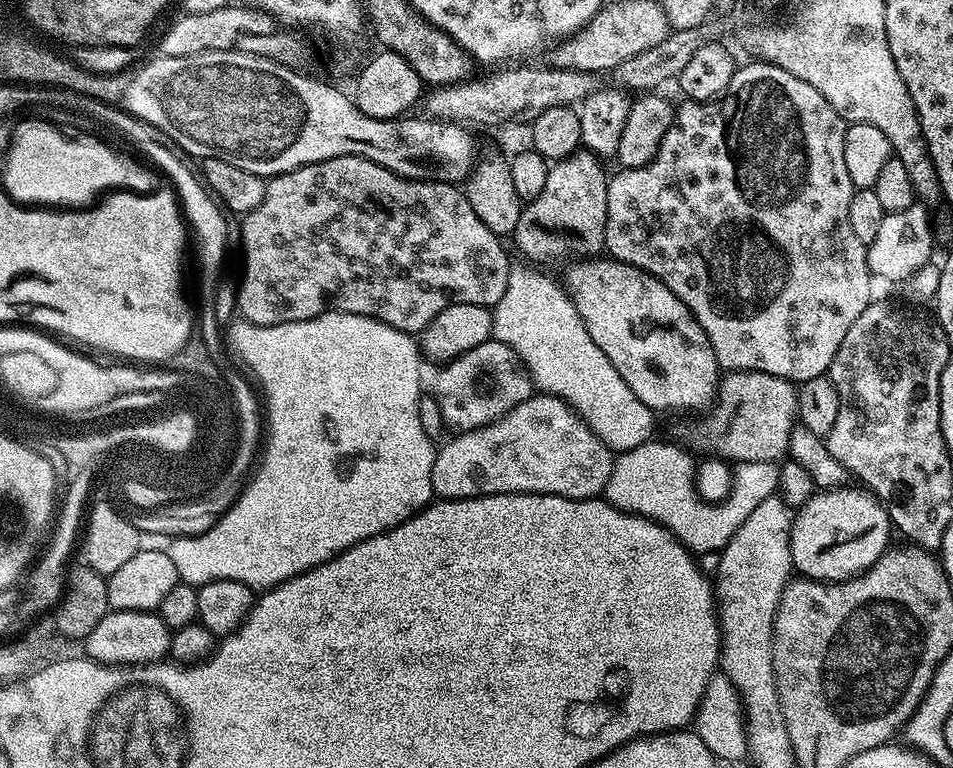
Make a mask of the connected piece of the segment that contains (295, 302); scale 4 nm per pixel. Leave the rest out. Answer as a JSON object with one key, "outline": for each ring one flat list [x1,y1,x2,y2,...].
{"outline":[[361,156,330,158,271,177,266,183,266,194,262,203,243,217,240,248,244,252,244,277,238,280,236,307,243,319,258,326,313,320,324,312,349,312,381,320,400,332,419,334,435,316,442,314,442,310,446,310,446,306,451,304,477,304,483,308,496,305,498,298,506,294,506,278,512,269,504,244,505,241,495,236,486,226,486,222,482,222,478,214,474,214,474,206,470,206,467,196,457,185,444,184,441,180,408,180]]}

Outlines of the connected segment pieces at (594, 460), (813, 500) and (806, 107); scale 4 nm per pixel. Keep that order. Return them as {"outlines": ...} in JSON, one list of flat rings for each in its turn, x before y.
{"outlines":[[[533,394,514,406,514,410,502,414,502,418,453,436,456,437,452,441,449,439,439,445,434,458,432,491,441,500,465,500,515,492,590,500,603,493,614,461,612,449,607,448,564,401,547,394]],[[848,487,817,491,802,507,795,509,790,532,790,554,793,569,801,577,829,582,849,580,851,576,865,572,882,553,888,551,888,535,893,535,894,529,888,518,887,507,863,487]],[[752,63,756,64,748,64,745,68,744,65,737,67,734,78,730,78,730,86,724,91,723,96,707,102,685,99,675,109,670,130,666,130,666,138,662,138,662,146,658,146,658,152,654,154,651,162,641,168,625,168,617,171,617,176,613,175,609,179,608,193,606,194,606,238,604,239,604,246,611,259,620,260,624,264,629,264,648,272,652,276,657,276,688,307,692,317,702,326,706,338,710,338,710,346,714,350,716,361,720,364,721,369,728,372,761,372,762,374,777,376,783,380,803,382,827,373,828,367,834,362,834,354,838,354,838,346,842,346,842,338,846,338,846,330,850,330,850,326,854,326,854,318,858,318,858,314,862,314,862,310,866,310,866,306,872,303,874,299,874,293,872,293,874,277,872,271,868,269,868,249,854,235,854,229,850,226,850,198,854,189,850,182,850,174,846,170,842,151,846,121,837,114,834,106,830,106,830,102,826,102,826,98,822,98,822,94,818,94,818,90,814,90,814,86,810,86,810,82,802,82,802,78,794,78,794,74,790,74,773,64]]]}

